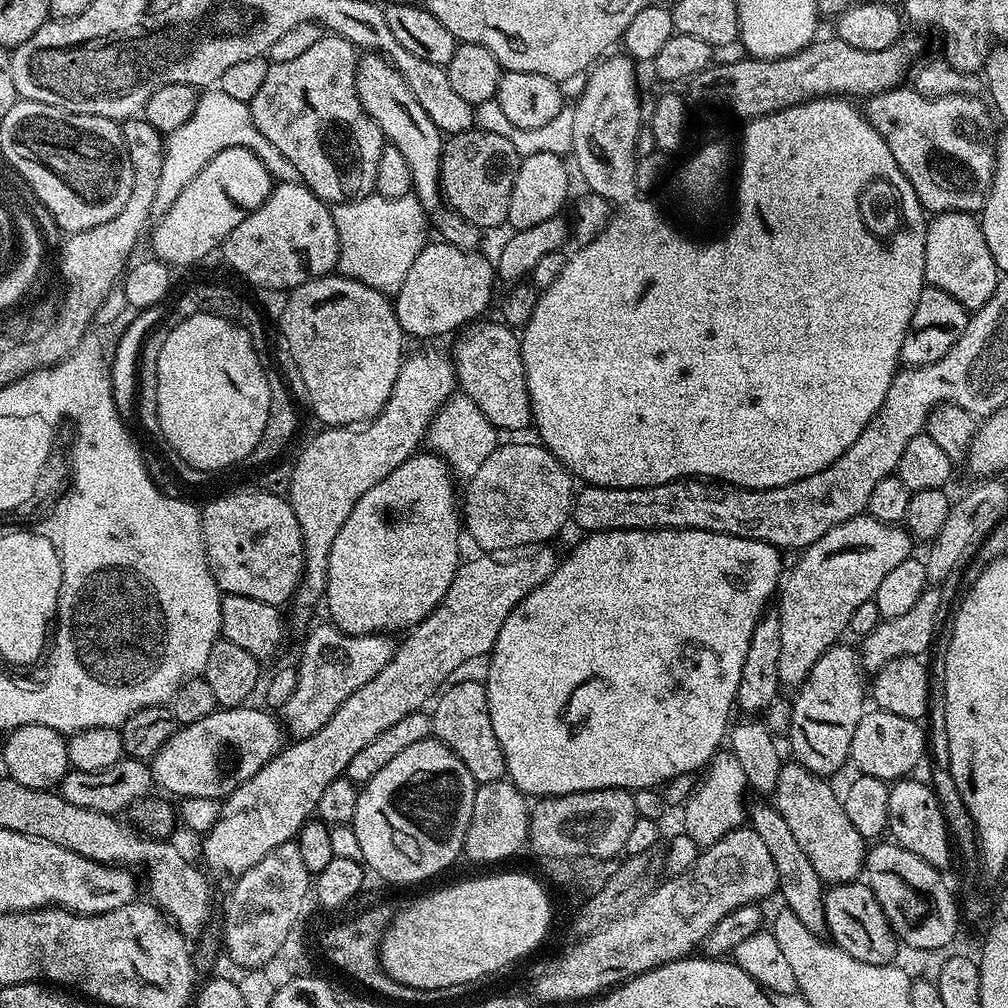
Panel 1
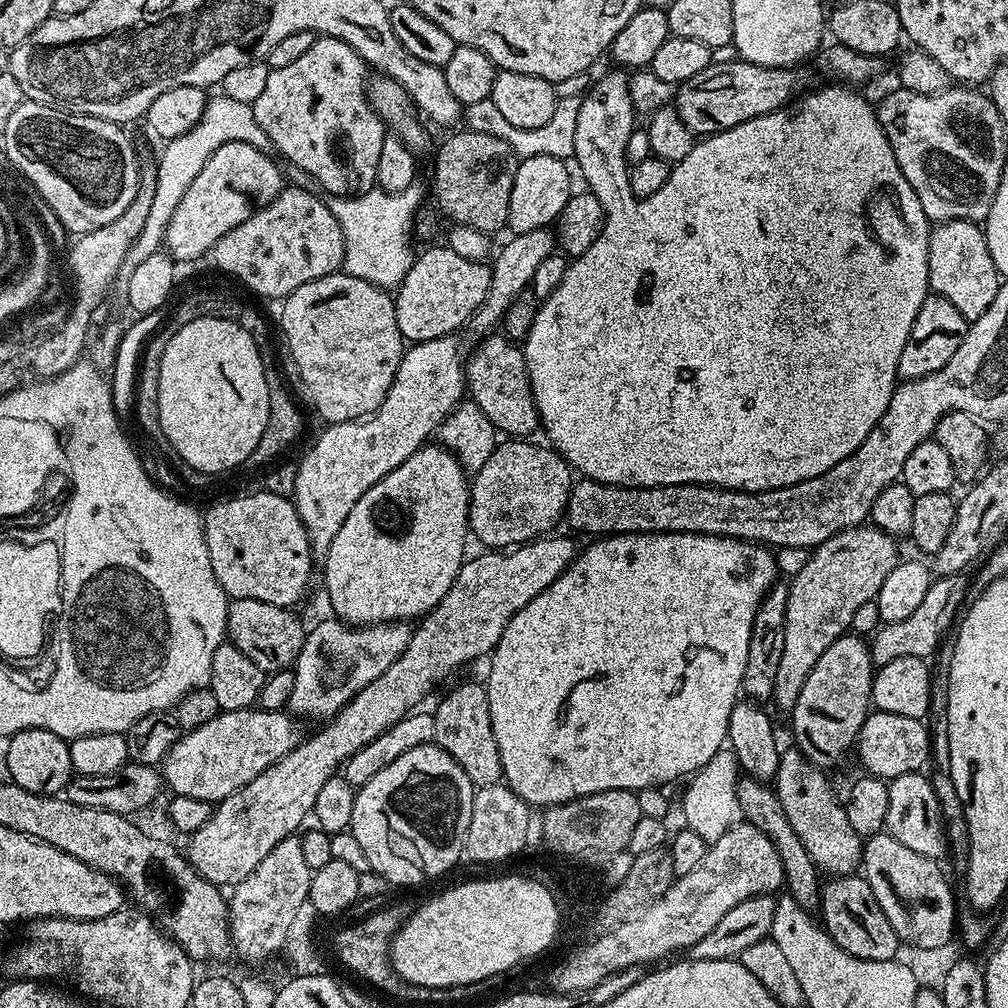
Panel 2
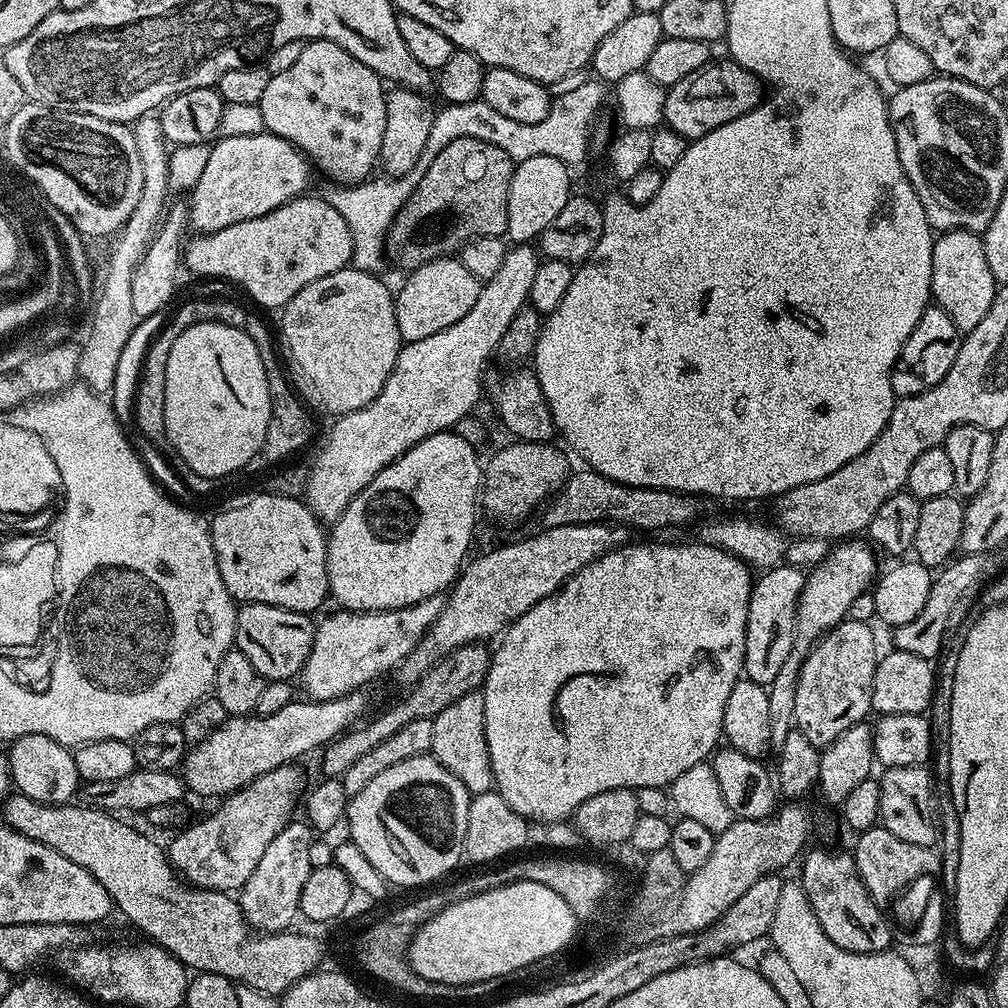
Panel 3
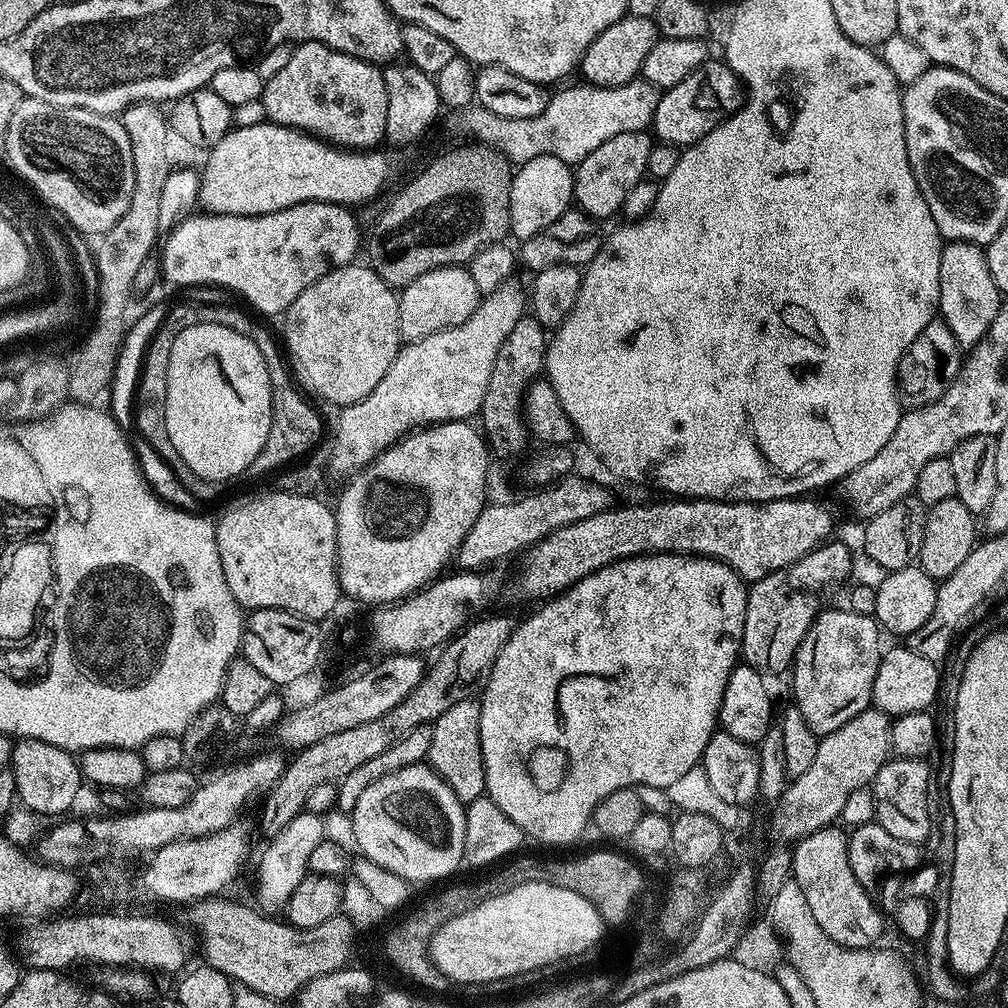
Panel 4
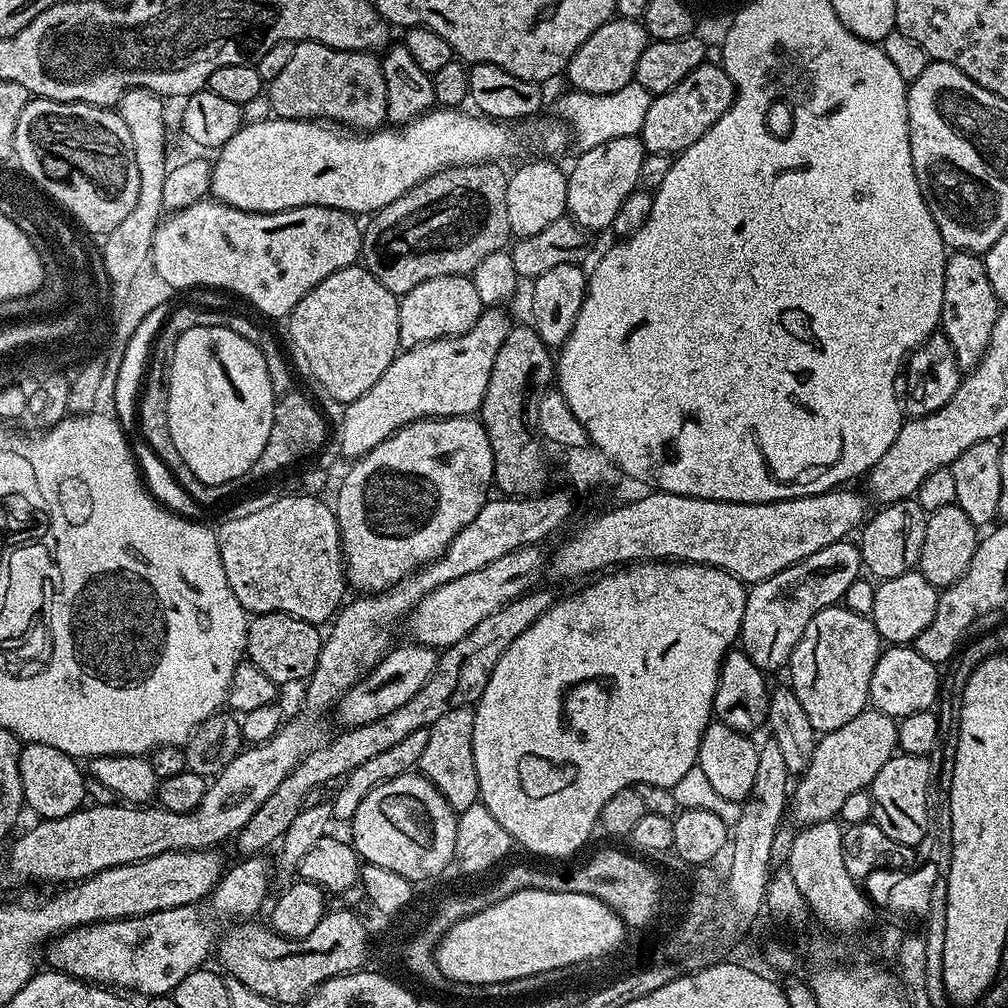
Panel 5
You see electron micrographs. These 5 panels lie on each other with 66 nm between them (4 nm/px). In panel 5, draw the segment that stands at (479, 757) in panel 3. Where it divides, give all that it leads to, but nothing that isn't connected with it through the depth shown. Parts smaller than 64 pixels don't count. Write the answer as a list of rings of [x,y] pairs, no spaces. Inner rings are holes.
[[[471,707],[455,708],[428,729],[426,750],[422,750],[419,771],[442,793],[457,813],[465,812],[480,800],[478,770],[475,766],[474,718]]]

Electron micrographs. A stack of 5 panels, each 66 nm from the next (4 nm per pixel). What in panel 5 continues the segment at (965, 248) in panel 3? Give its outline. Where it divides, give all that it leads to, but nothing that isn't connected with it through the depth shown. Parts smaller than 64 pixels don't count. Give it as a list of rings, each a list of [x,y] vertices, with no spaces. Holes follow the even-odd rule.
[[[953,251],[946,262],[940,328],[950,346],[954,346],[961,370],[971,370],[980,361],[981,354],[990,342],[990,334],[994,334],[994,322],[1000,317],[1001,311],[1002,305],[994,294],[994,286],[990,286],[983,259],[975,252]]]

